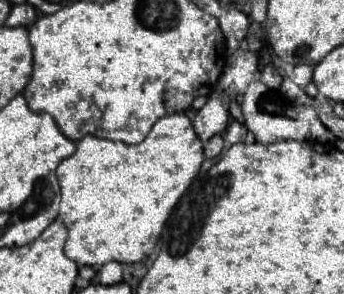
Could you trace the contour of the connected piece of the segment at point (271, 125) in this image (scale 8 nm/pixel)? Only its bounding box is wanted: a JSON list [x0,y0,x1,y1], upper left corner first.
[240,80,309,144]

